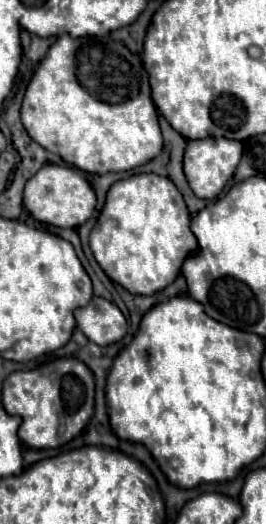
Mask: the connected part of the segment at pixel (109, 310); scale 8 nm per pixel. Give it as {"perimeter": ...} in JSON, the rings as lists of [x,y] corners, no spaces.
{"perimeter":[[[93,296],[87,306],[75,310],[77,328],[97,346],[107,346],[127,334],[127,320],[117,304]]]}

